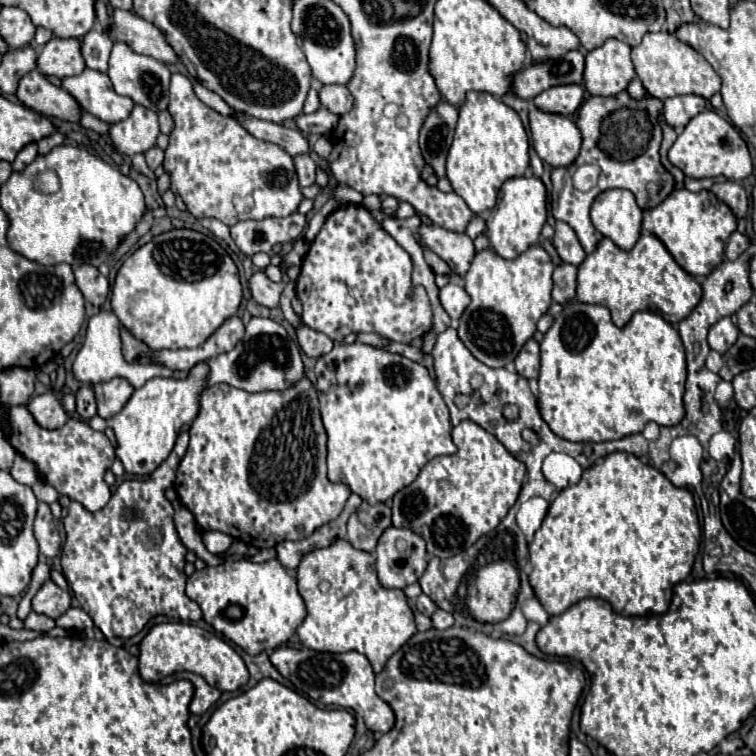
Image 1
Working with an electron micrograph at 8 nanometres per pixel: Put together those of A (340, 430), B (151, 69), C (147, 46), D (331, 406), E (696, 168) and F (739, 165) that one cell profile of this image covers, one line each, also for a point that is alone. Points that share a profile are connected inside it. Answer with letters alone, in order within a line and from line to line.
A D
B
C
E F

